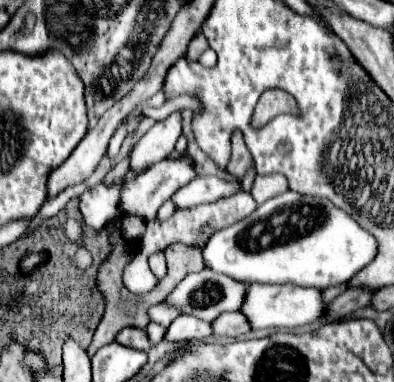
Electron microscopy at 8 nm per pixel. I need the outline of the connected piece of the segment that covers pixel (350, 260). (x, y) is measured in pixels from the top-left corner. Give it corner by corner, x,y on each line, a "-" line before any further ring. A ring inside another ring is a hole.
284,192
276,198
270,198
262,206
256,208
248,218
216,232
208,246
204,248
204,264
206,268
232,276
234,280
262,282
262,284
304,284
312,288
330,288
348,284
364,266
368,266
378,254
378,242
372,234
368,234
360,224
348,216
342,208
334,206
328,198
320,196
304,196
298,192

